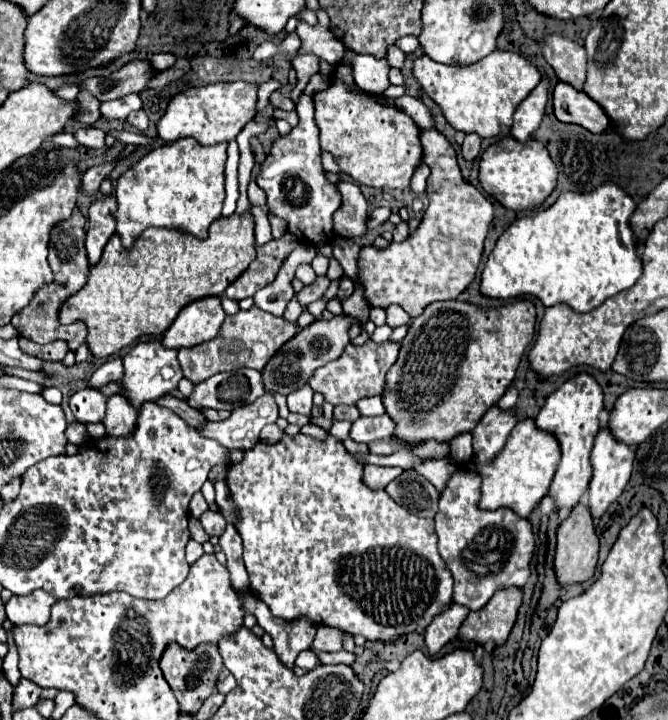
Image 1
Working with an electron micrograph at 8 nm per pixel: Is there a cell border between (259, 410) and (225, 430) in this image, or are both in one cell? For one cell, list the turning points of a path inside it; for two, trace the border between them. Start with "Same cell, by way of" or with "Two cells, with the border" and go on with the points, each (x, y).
Same cell, by way of (241, 418)

